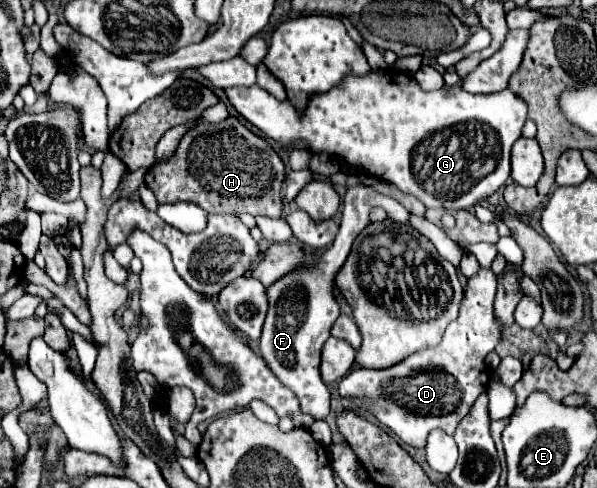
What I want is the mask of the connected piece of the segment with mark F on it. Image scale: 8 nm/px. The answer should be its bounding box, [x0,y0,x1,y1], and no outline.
[258,185,410,419]

